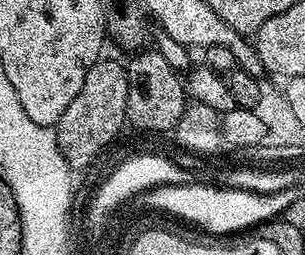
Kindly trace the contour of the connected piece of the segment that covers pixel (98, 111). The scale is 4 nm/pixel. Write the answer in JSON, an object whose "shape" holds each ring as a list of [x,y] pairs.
{"shape":[[[102,56],[95,64],[91,64],[91,72],[87,72],[87,80],[83,80],[83,88],[79,88],[79,96],[67,104],[67,112],[61,117],[61,145],[64,146],[65,154],[72,158],[73,163],[85,163],[85,132],[111,132],[122,133],[126,116],[127,106],[127,72],[122,63],[115,59]]]}

